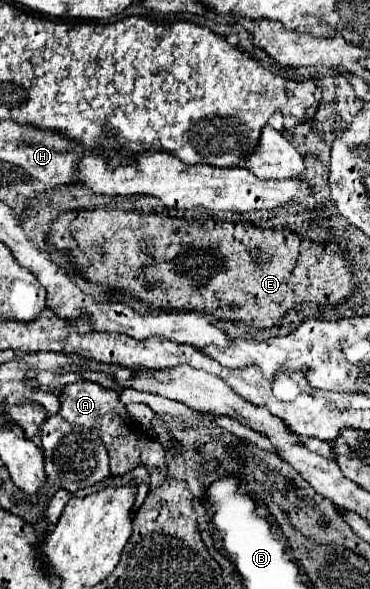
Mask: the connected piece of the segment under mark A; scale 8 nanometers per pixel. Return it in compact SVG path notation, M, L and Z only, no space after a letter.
M75 382L59 388L59 414L71 424L71 426L85 426L91 430L97 430L99 438L103 440L109 460L111 460L111 474L113 476L123 476L131 472L137 466L145 466L151 476L151 492L157 490L165 478L167 478L167 460L165 460L165 450L163 446L149 438L143 428L139 428L133 420L129 420L129 414L125 410L125 404L119 402L119 396L115 390L107 390L101 384L95 382Z

